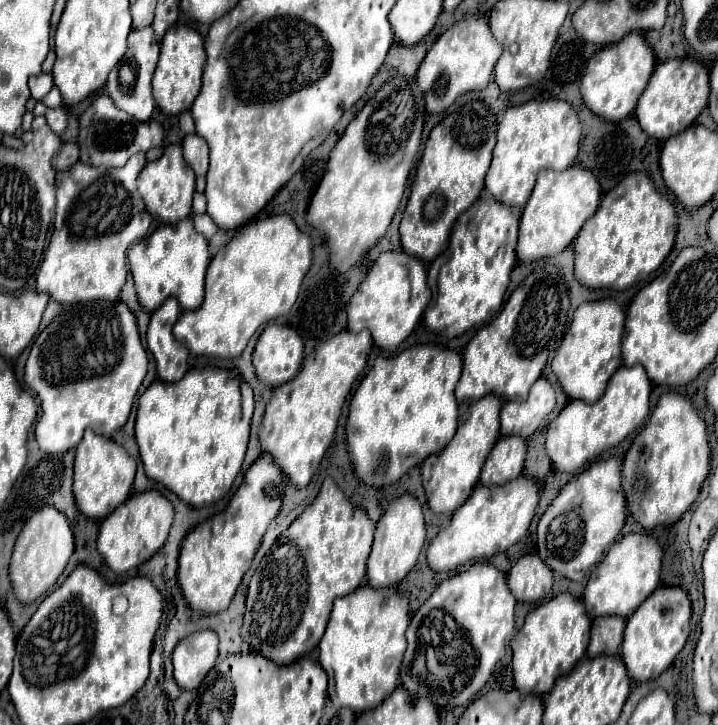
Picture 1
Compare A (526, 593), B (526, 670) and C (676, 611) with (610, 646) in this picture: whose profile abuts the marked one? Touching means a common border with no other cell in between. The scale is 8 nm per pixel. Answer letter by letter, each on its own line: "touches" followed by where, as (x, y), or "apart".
A: apart
B: touches (589, 636)
C: touches (623, 636)

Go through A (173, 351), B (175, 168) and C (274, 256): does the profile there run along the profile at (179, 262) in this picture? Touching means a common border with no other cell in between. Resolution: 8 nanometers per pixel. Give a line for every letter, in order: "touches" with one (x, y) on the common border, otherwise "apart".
A: touches (166, 300)
B: touches (176, 222)
C: touches (204, 289)

